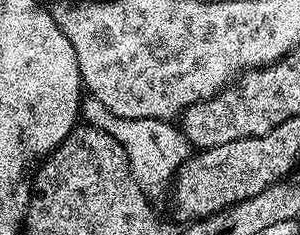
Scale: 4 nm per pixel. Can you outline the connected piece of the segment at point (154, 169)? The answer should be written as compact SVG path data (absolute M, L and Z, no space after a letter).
M89 95L83 96L80 117L85 124L108 131L108 135L112 135L112 139L124 147L136 183L140 183L146 196L151 199L162 197L165 193L167 196L168 186L177 178L178 168L192 156L190 141L175 124L160 119L124 119L120 115L112 115L112 111L108 111L100 99Z

